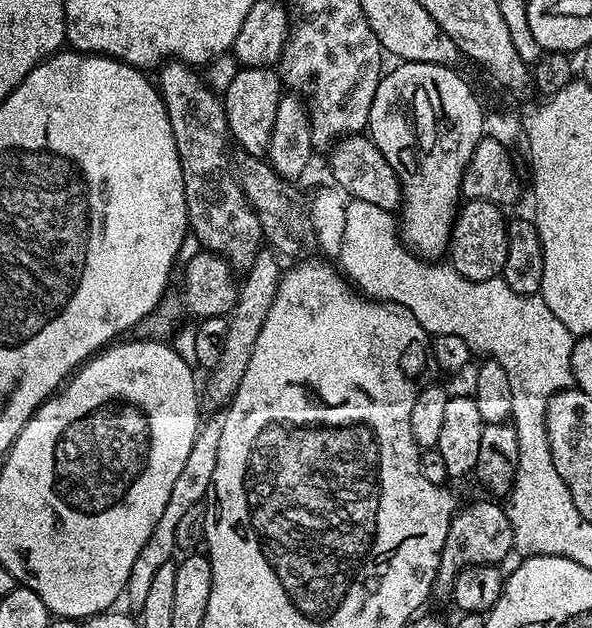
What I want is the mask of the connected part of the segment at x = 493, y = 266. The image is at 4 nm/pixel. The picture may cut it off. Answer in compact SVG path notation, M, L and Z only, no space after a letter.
M464 200L459 205L448 236L446 256L454 271L462 274L462 278L474 282L486 282L503 273L506 266L508 237L508 220L504 212L505 209L501 205L485 200Z

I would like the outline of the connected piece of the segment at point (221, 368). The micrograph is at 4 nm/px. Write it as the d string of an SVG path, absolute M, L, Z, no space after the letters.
M262 250L254 258L254 266L250 266L243 273L244 280L242 276L236 290L236 304L227 317L226 343L222 350L222 358L218 366L207 373L208 381L205 384L203 381L202 384L202 404L205 409L223 409L232 403L232 396L238 390L238 382L242 382L242 374L246 374L254 342L258 342L258 334L262 334L266 314L270 314L270 306L274 306L282 275L279 262L281 263L275 251Z

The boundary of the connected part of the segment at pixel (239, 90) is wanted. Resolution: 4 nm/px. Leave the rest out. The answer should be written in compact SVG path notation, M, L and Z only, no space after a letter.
M241 67L240 72L234 74L230 86L226 86L226 90L222 93L222 99L228 123L228 135L239 151L249 152L251 156L267 157L270 134L274 134L274 117L278 114L281 95L282 81L275 67Z

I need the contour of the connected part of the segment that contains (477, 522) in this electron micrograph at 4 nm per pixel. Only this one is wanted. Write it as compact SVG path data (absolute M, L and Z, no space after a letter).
M491 499L476 500L459 509L450 522L450 530L446 534L446 546L442 546L440 565L434 585L437 593L451 593L454 578L471 564L499 565L508 555L513 555L516 543L514 530L510 526L510 518L503 507L500 508Z

